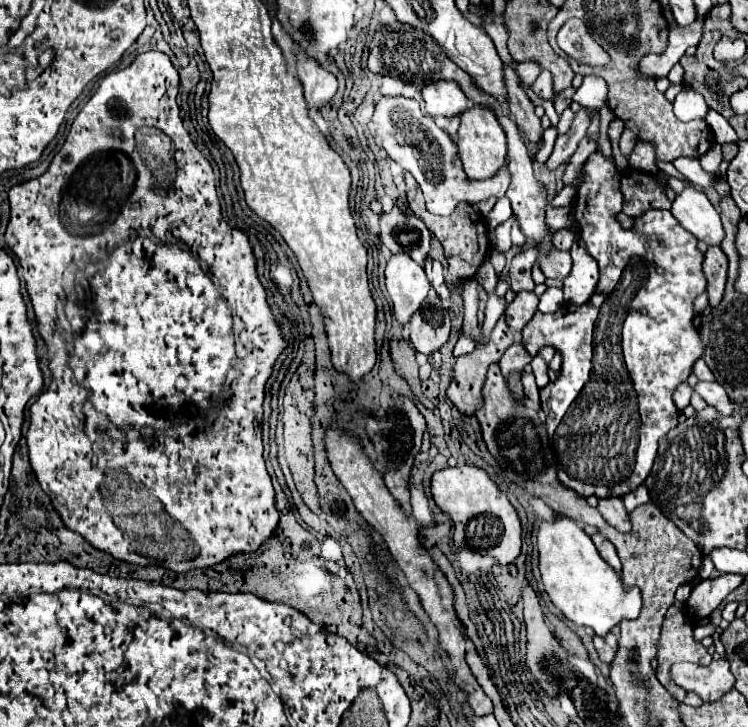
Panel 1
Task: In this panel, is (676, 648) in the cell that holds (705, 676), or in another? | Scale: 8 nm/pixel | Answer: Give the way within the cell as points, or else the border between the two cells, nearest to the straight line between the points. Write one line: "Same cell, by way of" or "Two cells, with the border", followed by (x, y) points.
Two cells, with the border (703, 703), (696, 693), (678, 687), (669, 676), (669, 670), (674, 663), (692, 662), (706, 666), (713, 661)

